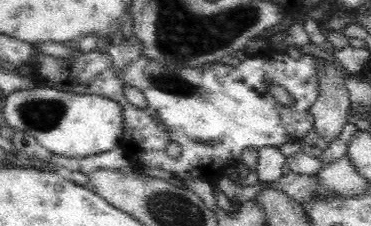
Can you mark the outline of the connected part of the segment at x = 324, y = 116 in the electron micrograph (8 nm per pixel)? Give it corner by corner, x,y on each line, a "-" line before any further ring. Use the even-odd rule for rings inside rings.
323,58
319,59
319,96
310,109
314,117
314,128
317,135
332,144
352,121
350,114
350,94
344,77
339,69

